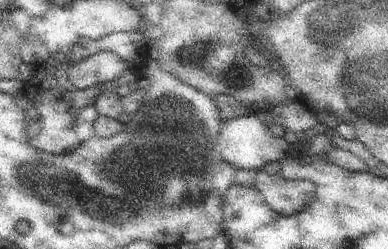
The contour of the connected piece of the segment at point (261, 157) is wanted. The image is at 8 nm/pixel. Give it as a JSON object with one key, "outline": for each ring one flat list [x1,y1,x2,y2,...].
{"outline":[[255,114,233,118,229,122,225,122,218,135,217,150,219,150,221,158,225,158,225,162,233,164,236,169,249,171,262,170,269,162,285,160,293,153,291,137,274,136]]}

